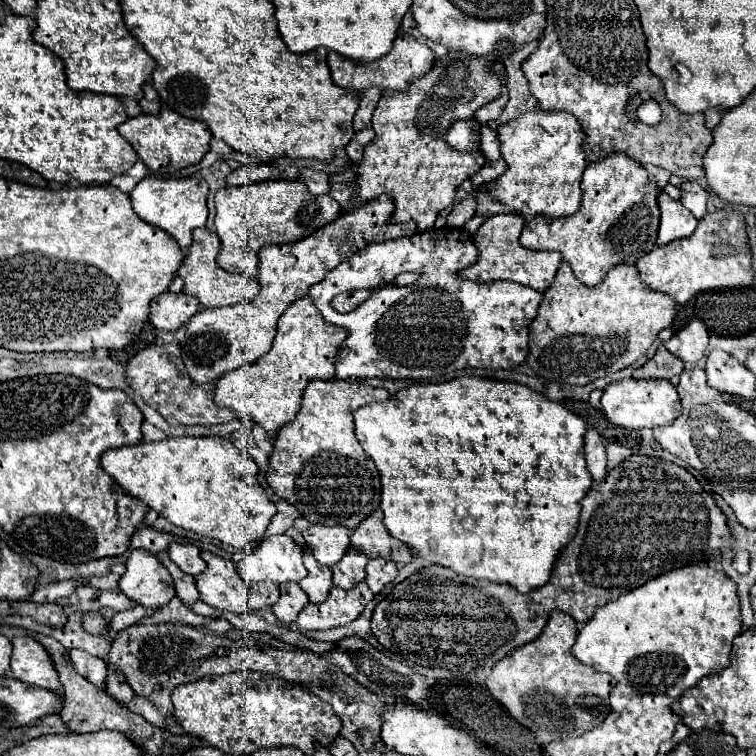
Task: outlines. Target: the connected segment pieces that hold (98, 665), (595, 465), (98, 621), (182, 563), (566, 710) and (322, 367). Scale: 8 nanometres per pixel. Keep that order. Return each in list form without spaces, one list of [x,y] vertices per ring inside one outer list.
[[[70,650],[72,664],[78,674],[84,674],[86,680],[94,682],[96,686],[104,688],[106,686],[106,662],[84,652],[84,650]]]
[[[589,427],[584,436],[584,450],[586,450],[586,464],[594,478],[594,482],[604,482],[606,478],[606,446],[598,432]]]
[[[86,612],[82,616],[82,626],[86,628],[88,634],[94,634],[94,636],[98,636],[98,634],[110,634],[106,618],[102,614],[98,614],[98,612]]]
[[[174,542],[174,544],[170,544],[168,554],[190,576],[198,576],[206,568],[206,562],[200,558],[200,548],[196,548],[194,544]]]
[[[554,610],[542,634],[536,640],[512,650],[490,670],[486,678],[490,694],[506,706],[514,720],[530,728],[542,746],[554,740],[580,736],[602,724],[610,714],[608,694],[616,686],[616,680],[582,664],[572,654],[576,634],[576,620],[560,610]]]
[[[304,296],[296,300],[278,320],[278,332],[268,354],[264,354],[256,364],[240,366],[218,380],[216,386],[216,404],[240,412],[241,417],[250,416],[260,426],[268,430],[270,436],[276,436],[278,428],[290,422],[302,404],[304,388],[310,380],[332,380],[334,358],[338,348],[344,342],[348,332],[344,328],[332,326],[320,318],[312,298]]]

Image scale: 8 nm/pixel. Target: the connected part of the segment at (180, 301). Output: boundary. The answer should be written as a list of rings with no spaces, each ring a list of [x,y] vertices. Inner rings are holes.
[[[164,292],[150,302],[150,320],[160,330],[178,330],[198,312],[198,300],[184,292]]]

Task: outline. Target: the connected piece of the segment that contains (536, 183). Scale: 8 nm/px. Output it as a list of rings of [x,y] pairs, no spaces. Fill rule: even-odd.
[[[528,110],[518,114],[516,120],[498,126],[498,140],[502,158],[508,162],[508,170],[492,184],[488,190],[502,204],[520,212],[526,222],[536,214],[548,218],[570,216],[580,208],[582,202],[582,172],[588,164],[582,150],[584,128],[568,112],[550,110]]]

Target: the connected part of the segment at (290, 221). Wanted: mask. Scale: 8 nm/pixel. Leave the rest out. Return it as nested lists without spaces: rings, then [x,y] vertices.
[[[268,180],[246,186],[226,186],[216,192],[216,234],[220,236],[222,250],[218,264],[226,272],[244,272],[256,276],[258,250],[266,244],[290,244],[306,238],[318,228],[334,222],[340,216],[340,204],[330,196],[312,196],[304,182]]]

